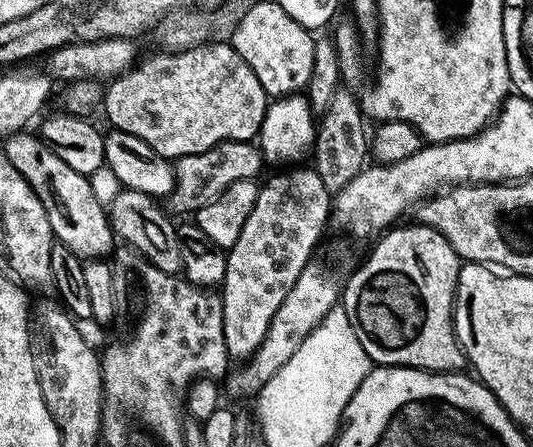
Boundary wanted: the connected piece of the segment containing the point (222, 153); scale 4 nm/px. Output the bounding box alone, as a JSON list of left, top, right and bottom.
[169,140,265,214]

